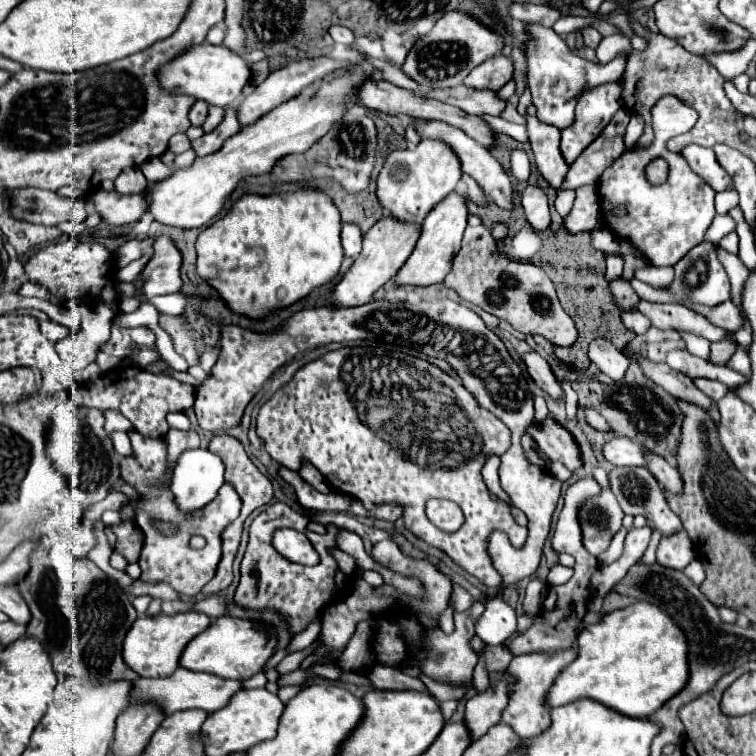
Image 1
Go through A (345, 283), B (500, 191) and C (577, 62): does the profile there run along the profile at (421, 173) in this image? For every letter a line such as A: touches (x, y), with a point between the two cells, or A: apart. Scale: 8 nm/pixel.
A: touches (400, 220)
B: touches (447, 148)
C: apart

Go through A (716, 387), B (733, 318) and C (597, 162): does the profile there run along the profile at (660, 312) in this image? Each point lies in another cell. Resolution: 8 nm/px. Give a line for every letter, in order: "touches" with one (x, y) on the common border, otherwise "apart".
A: apart
B: touches (712, 322)
C: apart

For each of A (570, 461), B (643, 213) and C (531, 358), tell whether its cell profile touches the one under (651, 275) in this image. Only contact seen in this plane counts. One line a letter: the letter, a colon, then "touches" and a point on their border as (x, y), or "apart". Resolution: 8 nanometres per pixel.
A: apart
B: touches (661, 265)
C: apart

